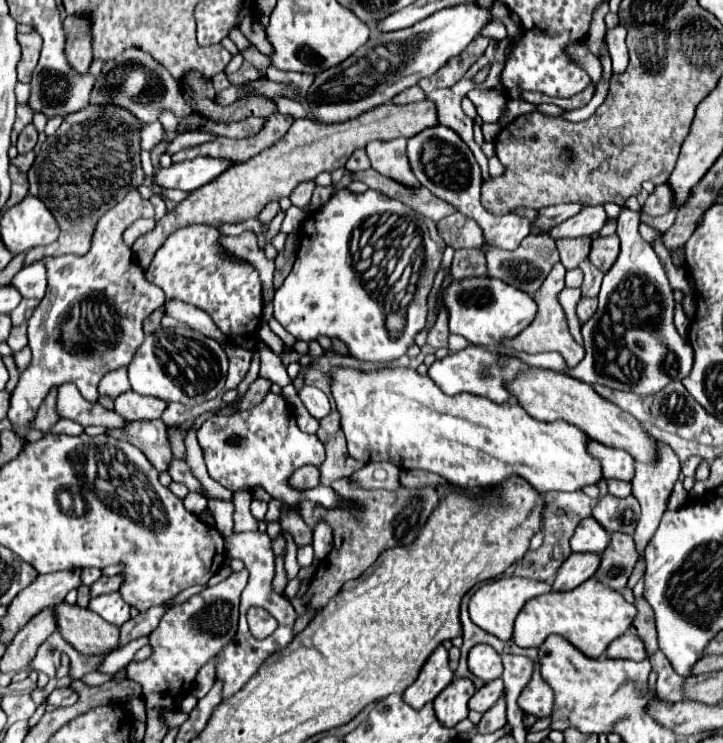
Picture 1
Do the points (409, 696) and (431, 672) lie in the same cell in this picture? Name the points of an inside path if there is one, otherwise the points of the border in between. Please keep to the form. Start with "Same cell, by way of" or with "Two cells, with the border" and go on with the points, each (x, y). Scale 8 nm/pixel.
Same cell, by way of (426, 691)

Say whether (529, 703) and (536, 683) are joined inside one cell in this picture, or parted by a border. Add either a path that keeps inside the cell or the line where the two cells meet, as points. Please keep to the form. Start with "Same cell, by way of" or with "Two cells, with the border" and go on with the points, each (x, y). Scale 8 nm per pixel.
Same cell, by way of (536, 693)

